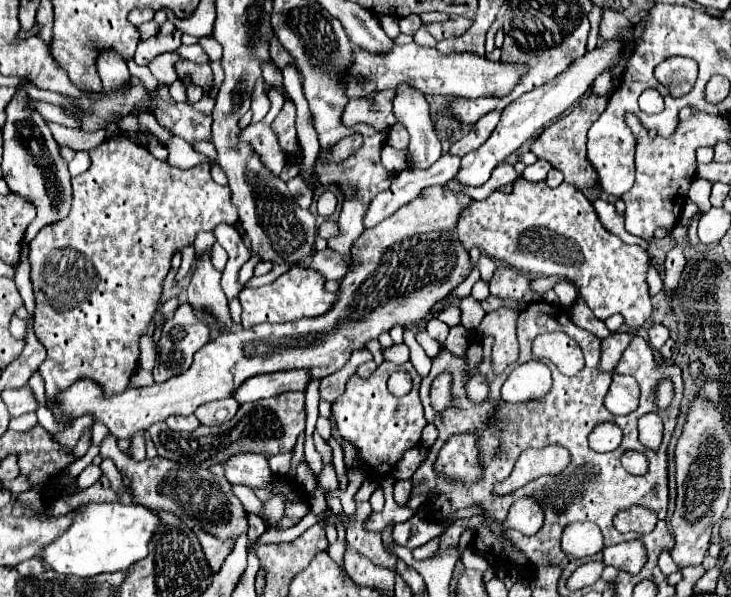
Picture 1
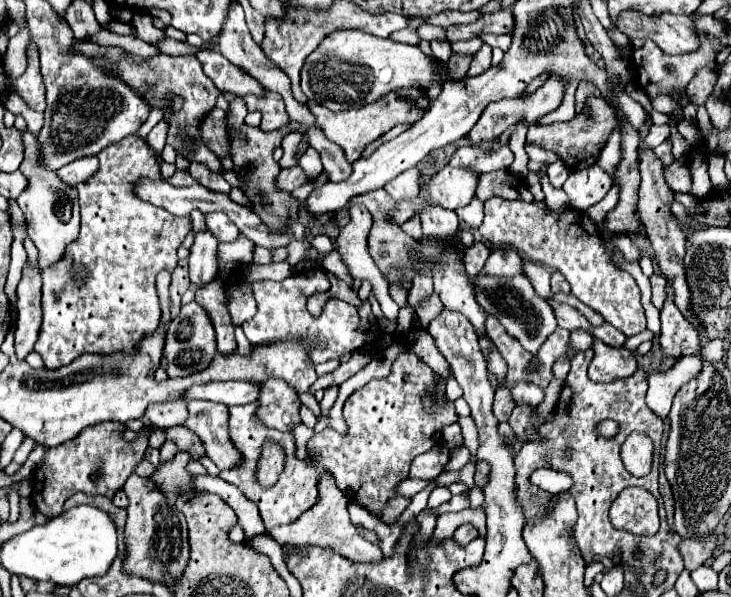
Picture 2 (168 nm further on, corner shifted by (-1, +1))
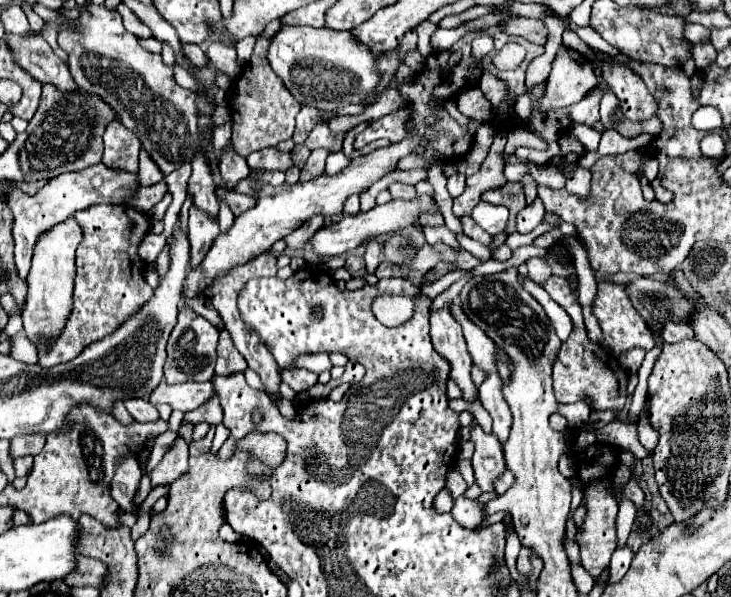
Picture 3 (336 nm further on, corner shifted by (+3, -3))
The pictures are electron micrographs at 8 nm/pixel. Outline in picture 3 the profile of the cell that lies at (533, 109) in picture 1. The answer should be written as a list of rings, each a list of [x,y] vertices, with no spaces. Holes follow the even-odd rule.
[[[416,195],[414,199],[392,199],[390,203],[384,205],[376,205],[370,211],[360,211],[358,215],[348,215],[342,217],[340,221],[332,223],[330,227],[322,227],[310,241],[314,245],[314,253],[318,253],[320,257],[338,257],[344,255],[346,251],[354,251],[358,249],[364,241],[378,237],[378,235],[388,235],[388,233],[398,233],[404,231],[408,227],[412,227],[418,219],[420,213],[434,213],[440,211],[440,205],[436,201],[434,195]]]

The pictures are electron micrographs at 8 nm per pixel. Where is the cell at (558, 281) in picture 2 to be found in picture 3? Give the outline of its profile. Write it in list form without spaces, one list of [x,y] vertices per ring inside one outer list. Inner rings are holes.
[[[532,257],[526,261],[526,267],[528,267],[528,277],[536,283],[544,283],[546,279],[550,279],[552,271],[550,271],[550,265],[546,263],[546,259],[542,257]]]

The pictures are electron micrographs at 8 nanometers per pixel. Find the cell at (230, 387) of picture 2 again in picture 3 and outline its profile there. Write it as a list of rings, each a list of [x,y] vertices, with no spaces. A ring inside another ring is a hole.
[[[160,383],[156,387],[156,391],[152,391],[150,395],[150,403],[158,405],[158,403],[168,403],[172,405],[172,409],[178,411],[192,411],[196,407],[200,407],[202,403],[206,403],[210,397],[214,395],[214,387],[212,383],[180,383],[180,385],[168,385],[168,383]]]

